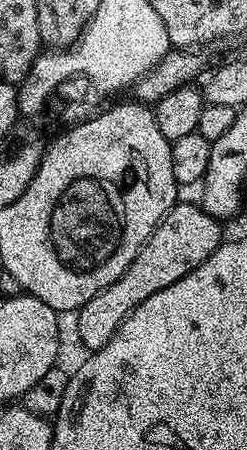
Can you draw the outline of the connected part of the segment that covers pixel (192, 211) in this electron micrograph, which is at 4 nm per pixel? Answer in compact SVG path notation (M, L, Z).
M180 201L159 222L158 228L149 236L149 240L137 252L137 260L125 268L125 272L109 288L97 292L93 300L89 300L74 315L75 330L79 333L79 342L94 352L105 348L117 328L136 308L145 304L153 292L161 292L161 288L169 288L176 280L181 280L197 264L201 264L224 241L225 234L219 231L220 219L206 213L202 205L195 202Z

